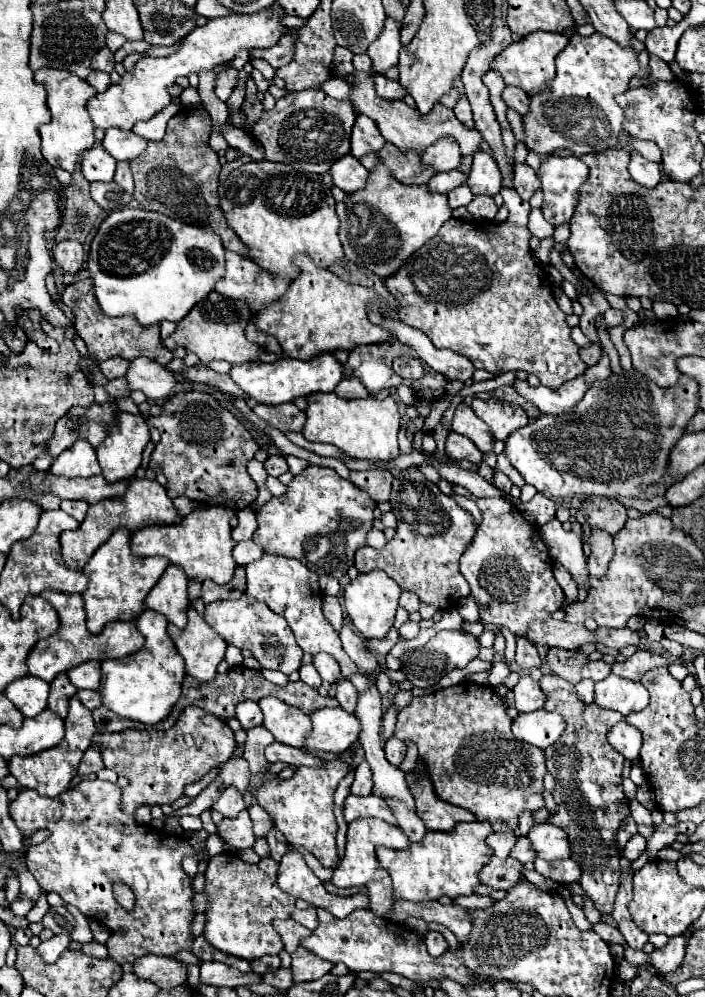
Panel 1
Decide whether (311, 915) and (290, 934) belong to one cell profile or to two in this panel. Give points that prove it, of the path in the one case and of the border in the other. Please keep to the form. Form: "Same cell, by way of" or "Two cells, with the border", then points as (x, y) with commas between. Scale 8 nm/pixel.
Two cells, with the border (291, 917), (293, 920), (295, 920), (295, 922), (302, 924), (303, 926), (305, 926), (305, 928), (308, 928), (312, 931)

